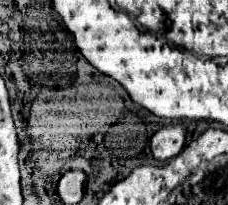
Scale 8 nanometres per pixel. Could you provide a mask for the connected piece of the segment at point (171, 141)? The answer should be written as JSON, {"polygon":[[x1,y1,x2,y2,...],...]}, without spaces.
{"polygon":[[176,124,174,128,160,128,152,136,150,148,156,160,170,160,180,154,180,150,184,148,184,142,186,142,186,126]]}

